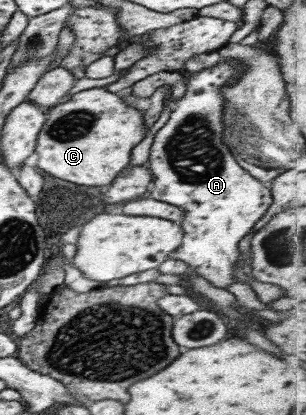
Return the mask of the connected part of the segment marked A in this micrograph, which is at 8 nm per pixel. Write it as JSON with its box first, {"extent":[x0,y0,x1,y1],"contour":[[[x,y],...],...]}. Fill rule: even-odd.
{"extent":[146,60,271,289],"contour":[[[220,60],[217,65],[200,72],[188,72],[184,75],[185,91],[180,99],[171,101],[169,95],[166,104],[172,107],[168,120],[158,129],[149,148],[146,161],[147,169],[152,175],[153,187],[149,198],[180,207],[184,214],[176,221],[184,231],[185,239],[180,246],[172,250],[170,259],[184,261],[192,273],[202,277],[216,289],[226,289],[228,285],[238,283],[234,278],[234,265],[238,261],[238,241],[266,212],[271,202],[271,193],[265,185],[251,177],[246,170],[236,164],[232,155],[222,144],[222,88],[232,83],[238,76],[240,67],[236,61]]]}

